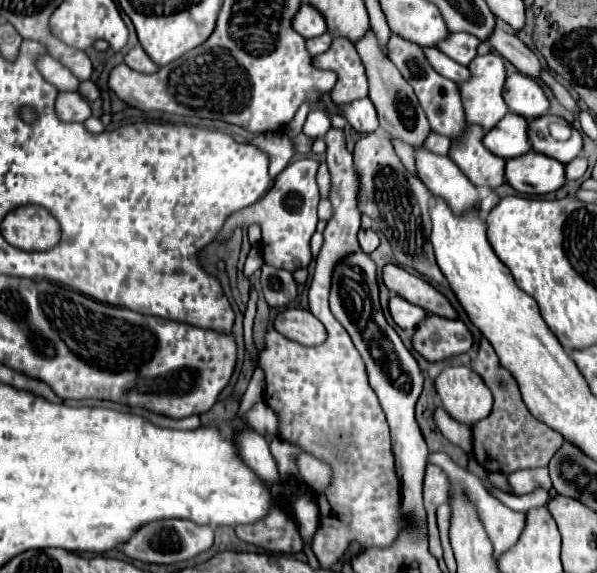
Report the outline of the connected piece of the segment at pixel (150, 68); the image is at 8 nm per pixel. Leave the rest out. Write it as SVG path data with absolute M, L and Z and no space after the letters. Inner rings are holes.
M133 47L127 55L125 55L125 63L141 73L155 73L159 67L149 59L149 55L143 51L143 47Z

